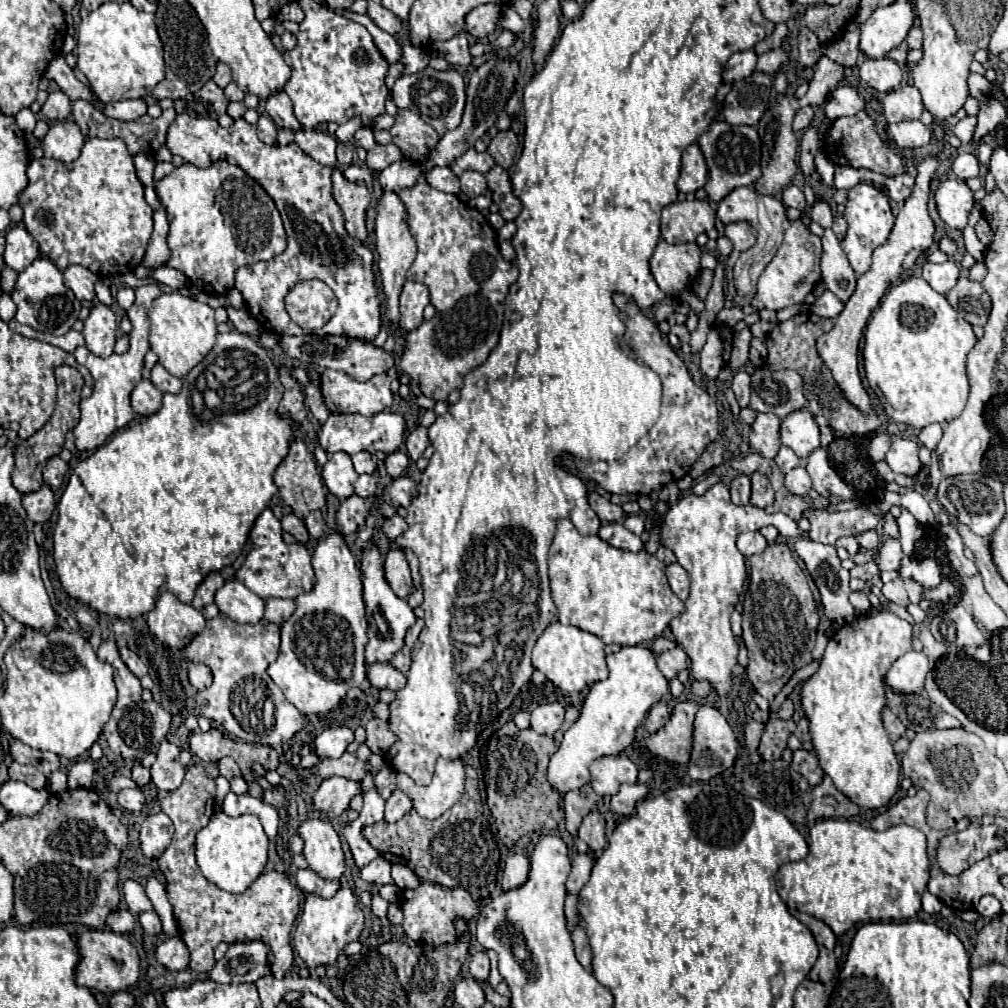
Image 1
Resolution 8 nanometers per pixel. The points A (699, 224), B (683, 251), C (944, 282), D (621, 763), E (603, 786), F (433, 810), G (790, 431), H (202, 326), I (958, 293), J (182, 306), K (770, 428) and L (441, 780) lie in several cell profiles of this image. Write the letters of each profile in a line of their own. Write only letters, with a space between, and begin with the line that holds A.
A
B
C
D E
F L
G
H J
I
K

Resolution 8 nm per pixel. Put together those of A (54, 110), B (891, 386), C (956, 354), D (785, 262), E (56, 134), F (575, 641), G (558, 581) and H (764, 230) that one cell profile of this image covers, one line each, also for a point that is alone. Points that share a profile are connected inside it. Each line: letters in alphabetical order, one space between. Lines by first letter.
A
B C
D
E
F
G
H

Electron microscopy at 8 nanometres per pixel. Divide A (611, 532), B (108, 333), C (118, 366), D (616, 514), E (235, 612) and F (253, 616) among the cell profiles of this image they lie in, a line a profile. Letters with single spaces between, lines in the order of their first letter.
A
B
C
D
E F

